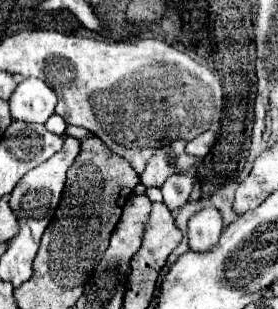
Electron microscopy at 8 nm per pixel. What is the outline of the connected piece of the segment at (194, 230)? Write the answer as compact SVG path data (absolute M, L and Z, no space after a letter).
M205 207L189 219L189 247L195 251L211 249L223 231L221 213L215 207Z

